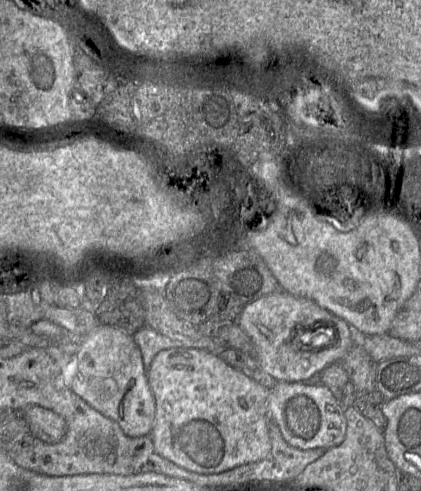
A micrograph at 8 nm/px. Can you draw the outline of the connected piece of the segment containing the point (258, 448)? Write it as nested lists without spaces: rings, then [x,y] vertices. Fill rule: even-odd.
[[[170,348],[156,354],[150,369],[147,371],[148,383],[155,399],[155,419],[150,436],[154,447],[162,457],[176,465],[199,474],[218,474],[237,466],[258,462],[265,459],[271,451],[269,437],[270,413],[267,407],[267,398],[270,390],[252,379],[246,371],[238,370],[228,365],[219,355],[197,348]]]

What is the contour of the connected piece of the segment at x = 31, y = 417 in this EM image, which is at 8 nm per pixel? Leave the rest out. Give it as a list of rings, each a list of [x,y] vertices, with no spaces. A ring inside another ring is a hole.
[[[28,406],[24,409],[29,423],[29,432],[46,443],[61,441],[67,431],[63,417],[42,406]]]

